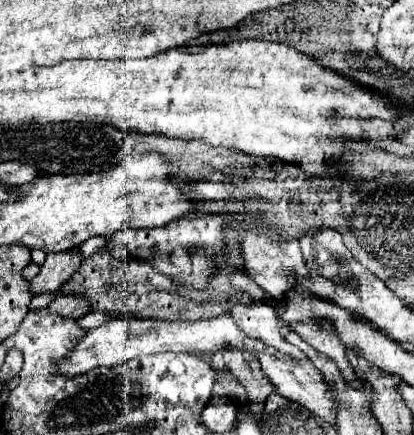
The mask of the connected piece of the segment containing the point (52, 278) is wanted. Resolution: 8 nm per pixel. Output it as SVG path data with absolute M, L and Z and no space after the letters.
M77 251L47 255L37 277L33 281L29 281L29 291L33 295L55 293L61 287L61 283L67 281L71 277L71 273L79 267L79 263L81 263L81 255Z

